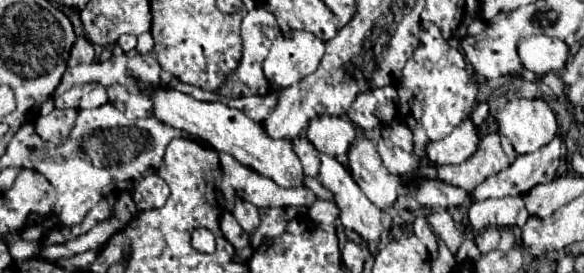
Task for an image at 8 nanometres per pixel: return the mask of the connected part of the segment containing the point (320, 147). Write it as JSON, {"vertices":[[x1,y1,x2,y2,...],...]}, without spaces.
{"vertices":[[321,115,309,123,307,139,321,153,343,155,353,143,353,127,343,117]]}

